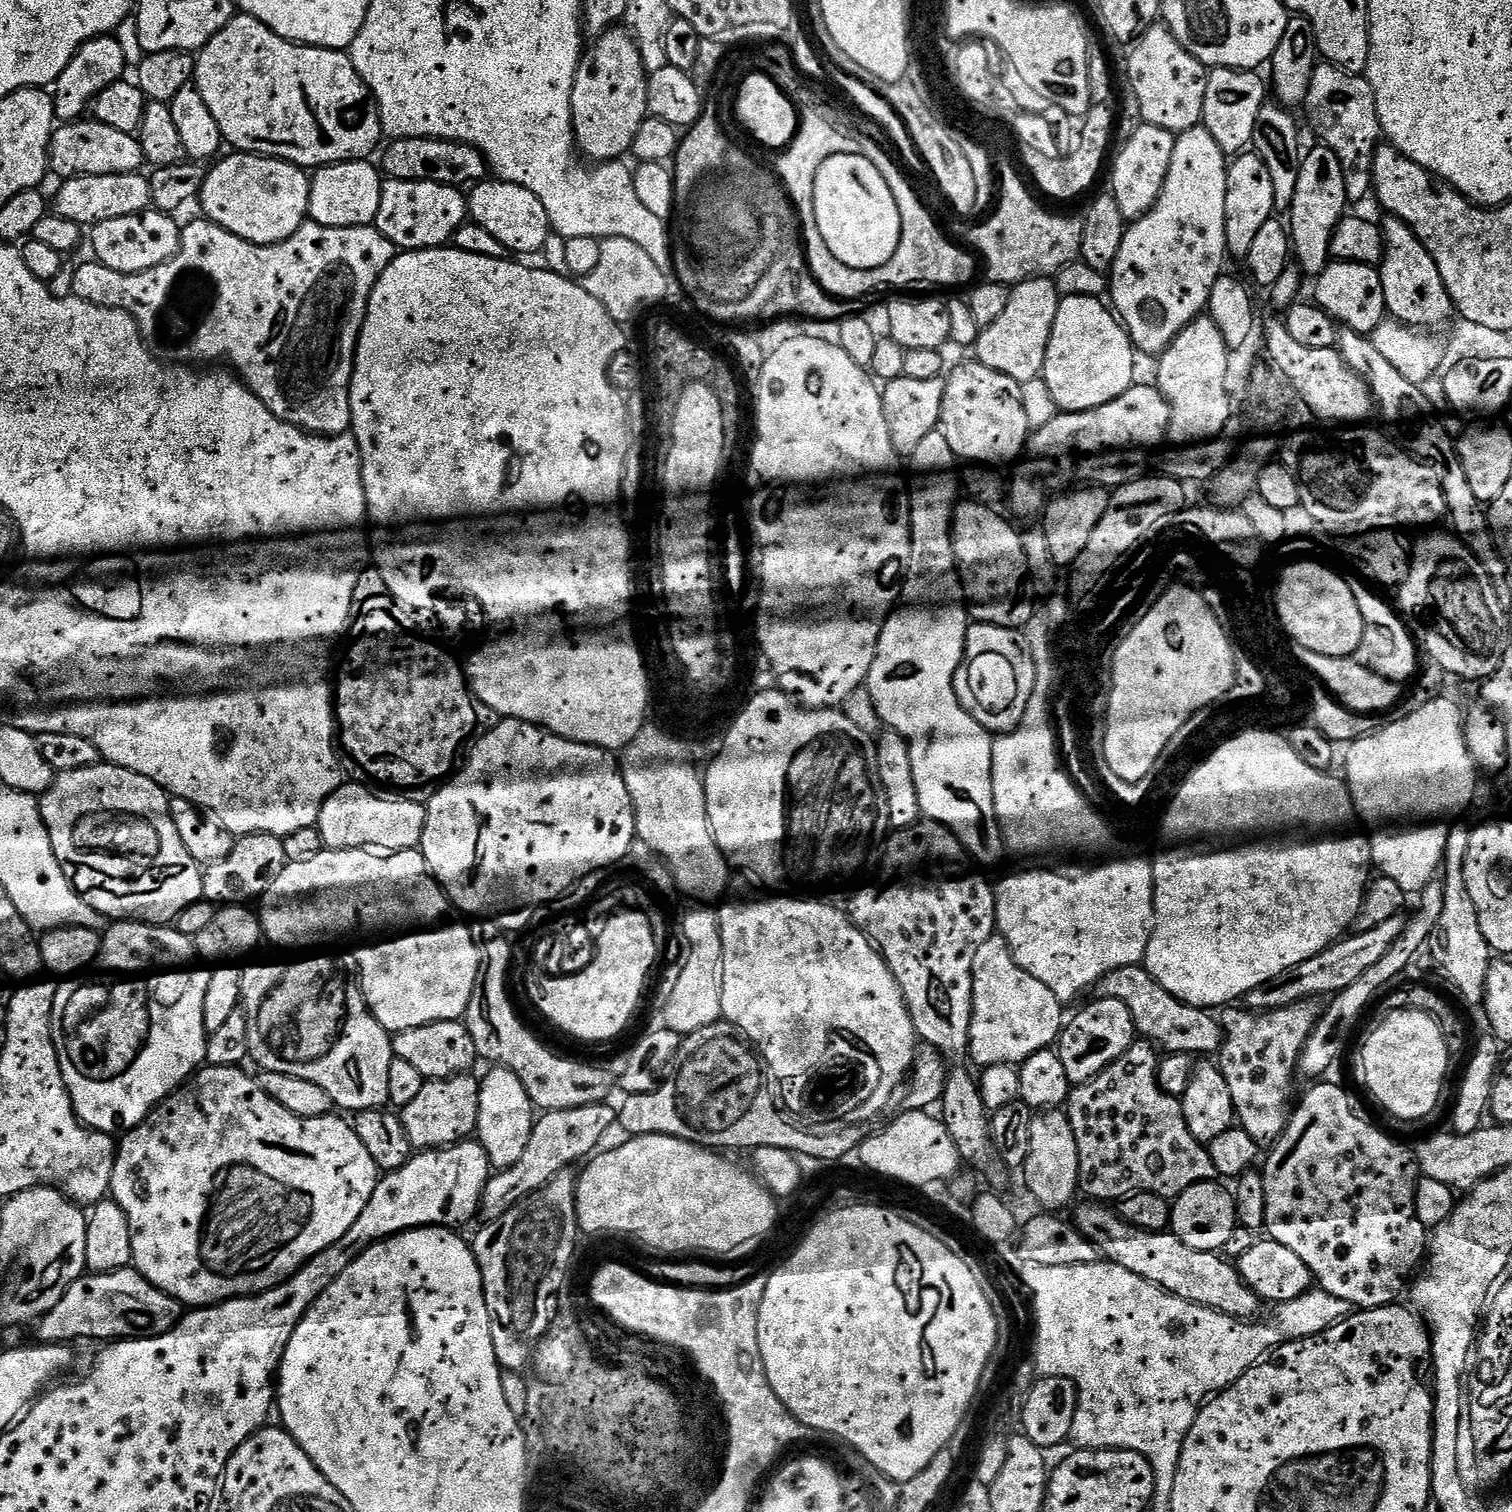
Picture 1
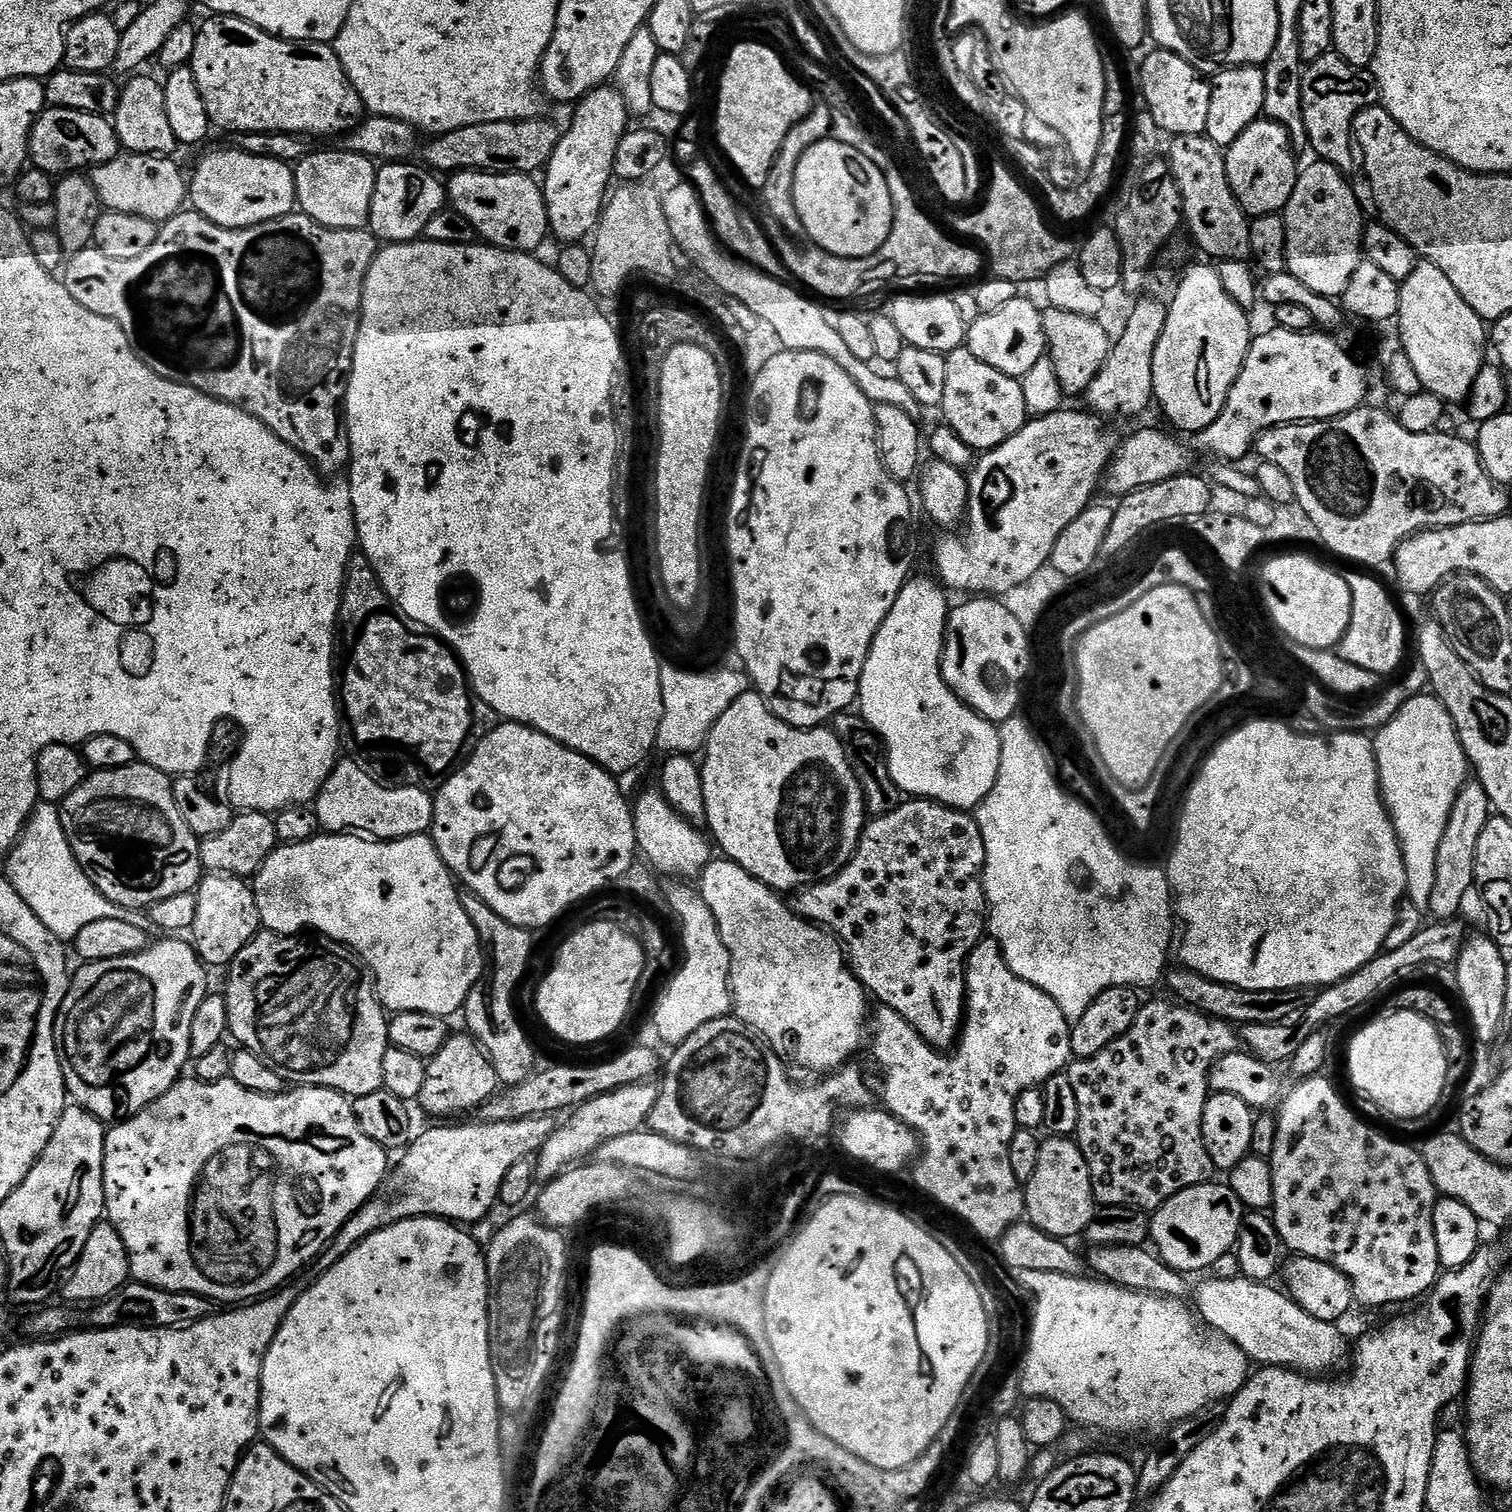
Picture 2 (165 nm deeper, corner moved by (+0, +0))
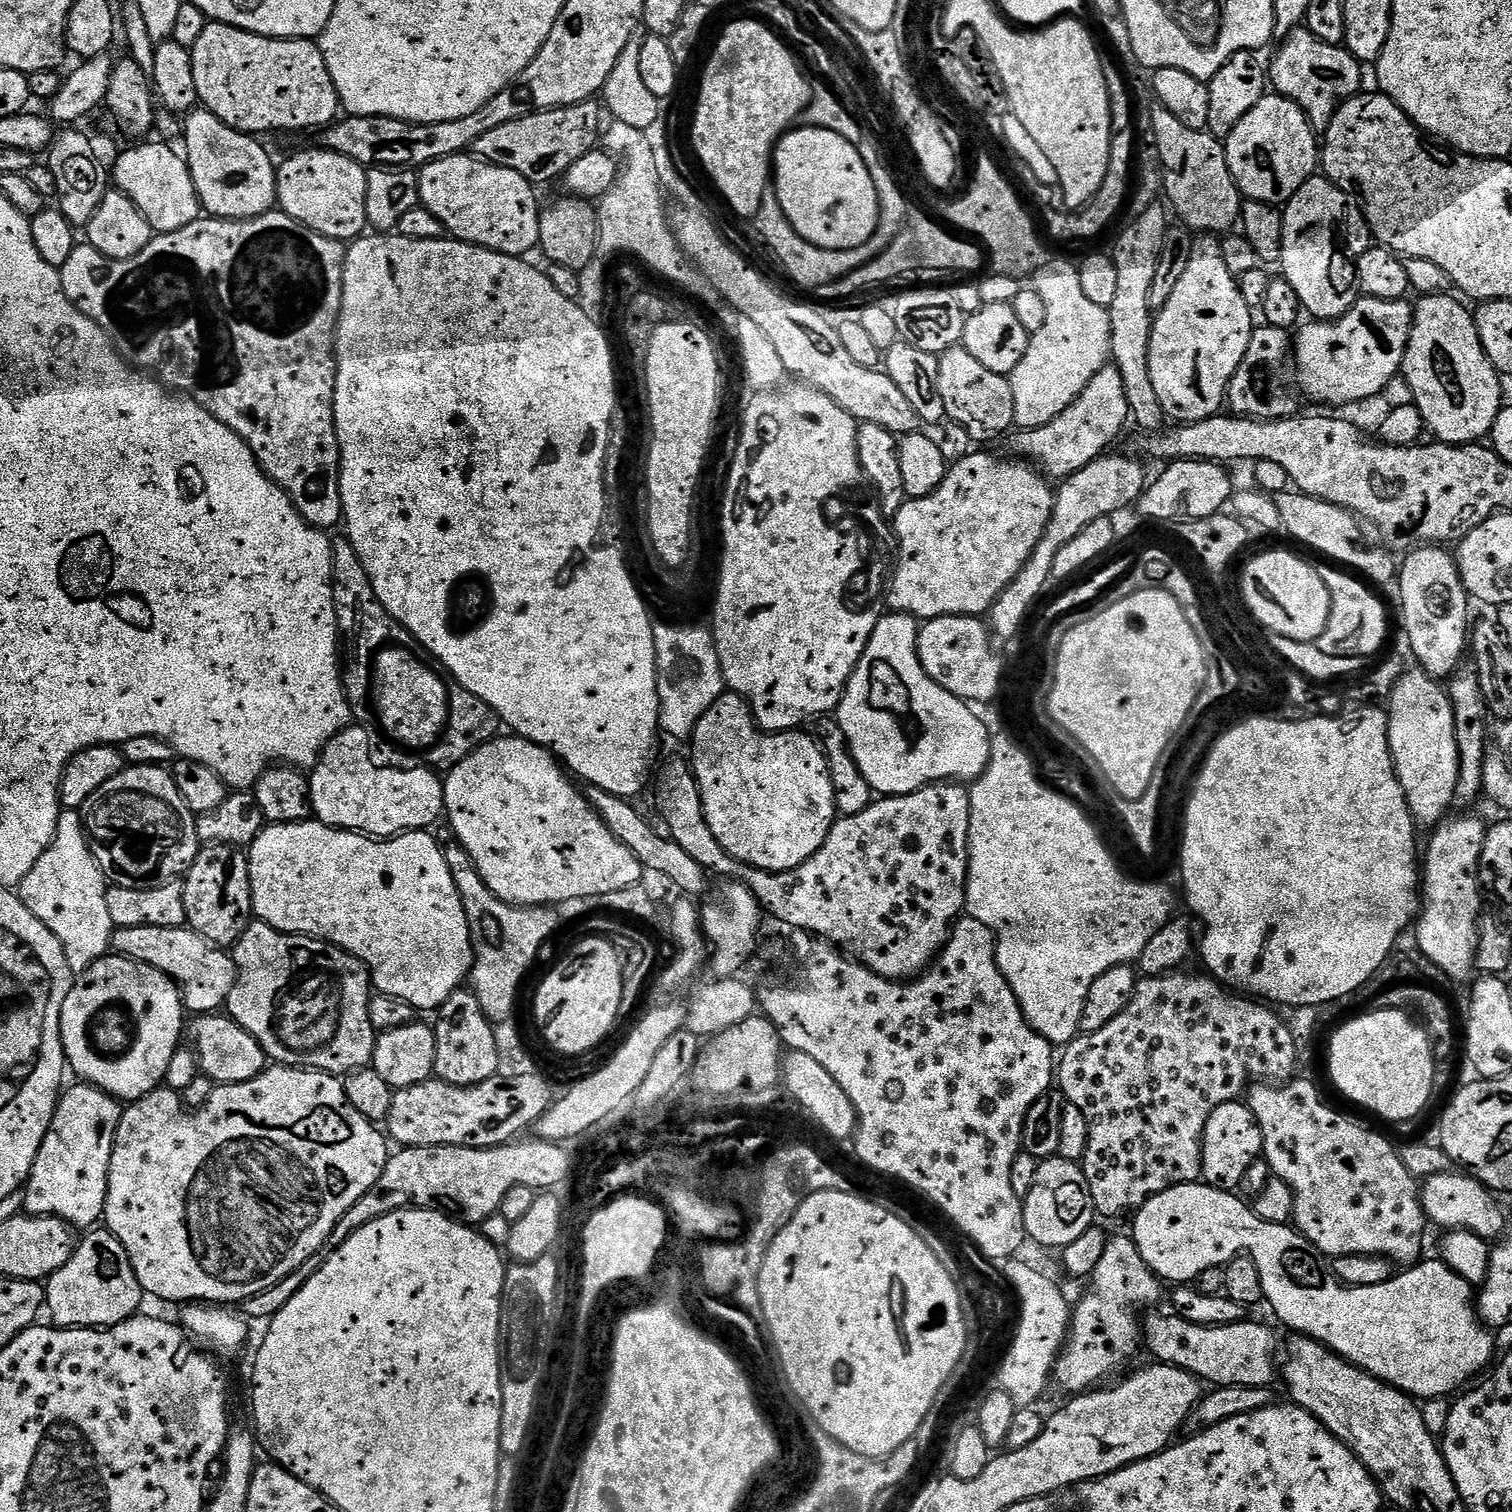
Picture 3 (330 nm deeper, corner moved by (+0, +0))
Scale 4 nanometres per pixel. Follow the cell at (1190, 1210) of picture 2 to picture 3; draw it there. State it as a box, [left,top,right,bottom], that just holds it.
[1130,1182,1497,1402]

